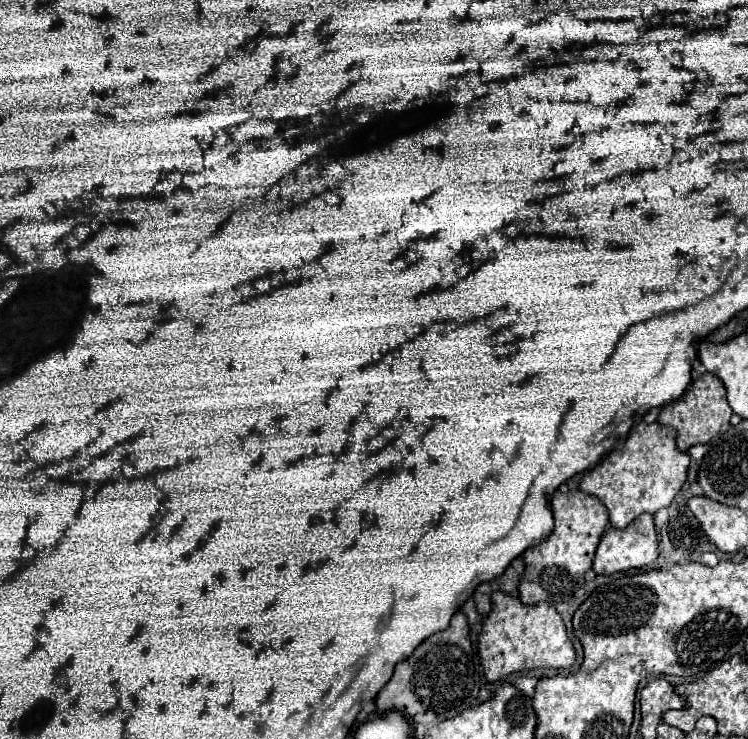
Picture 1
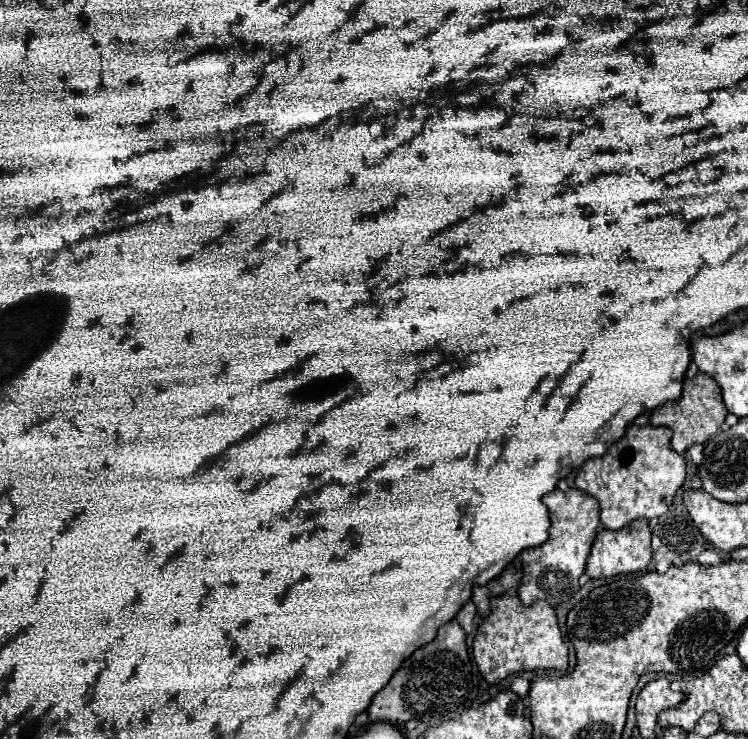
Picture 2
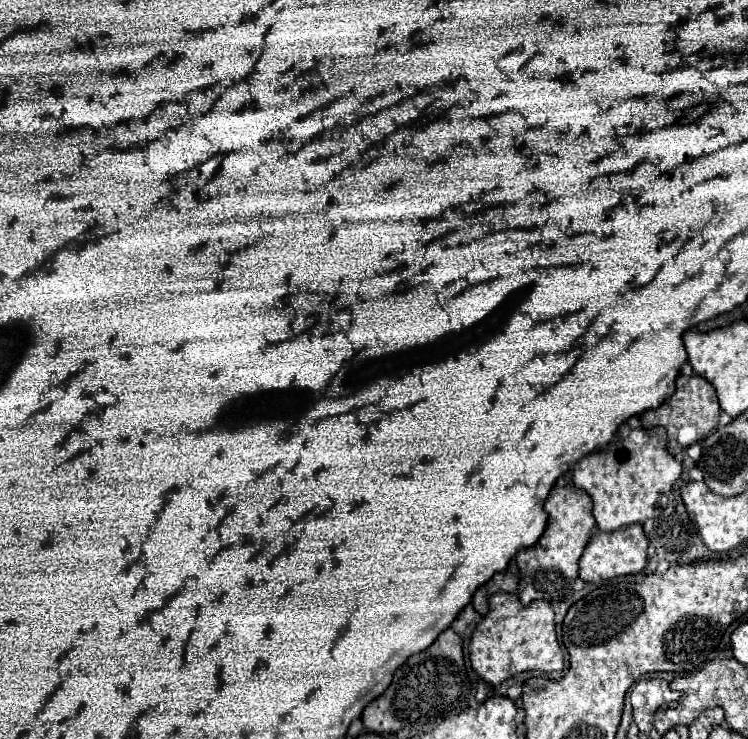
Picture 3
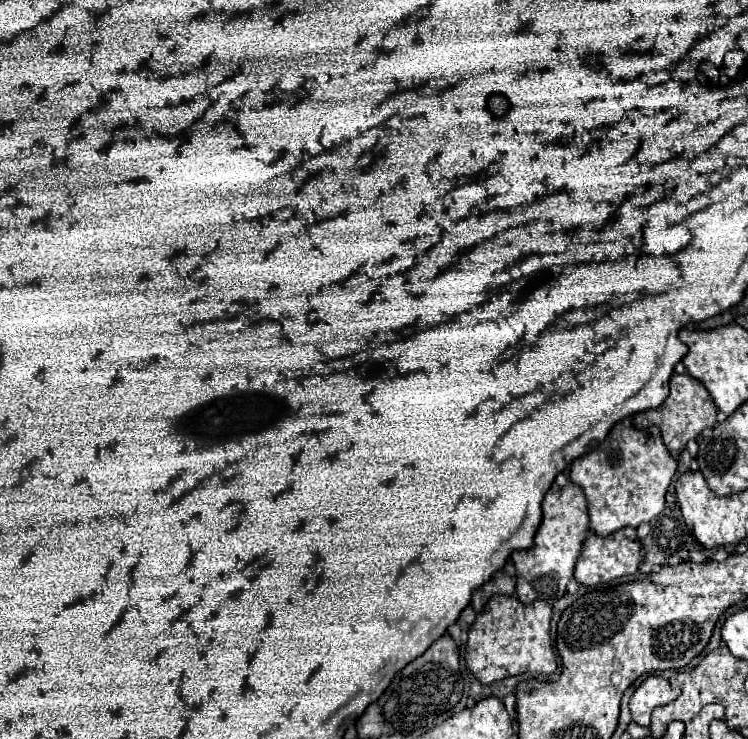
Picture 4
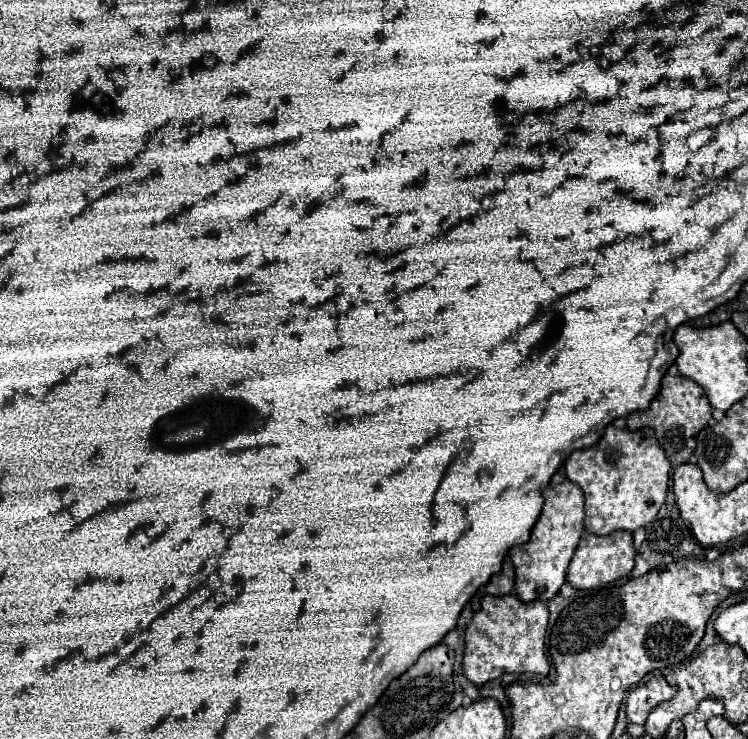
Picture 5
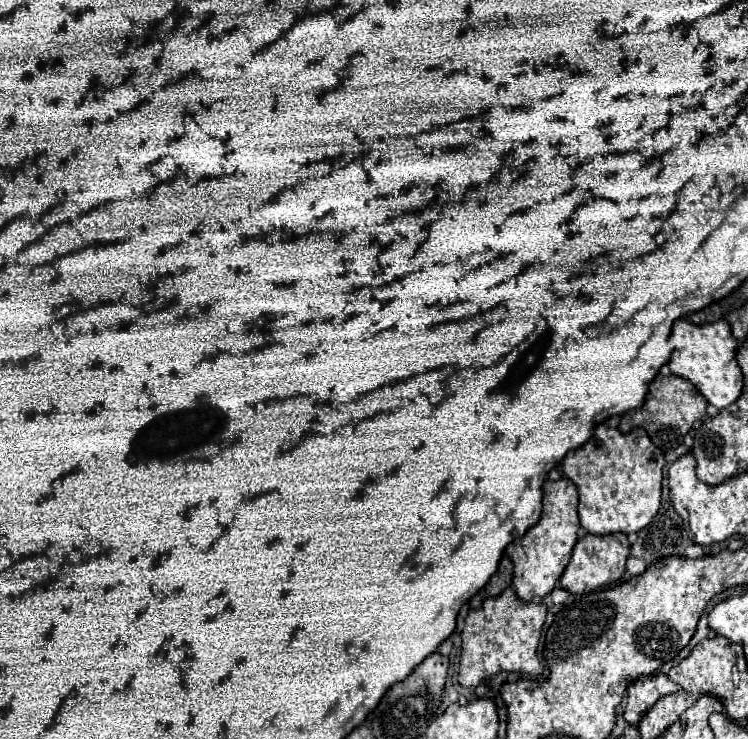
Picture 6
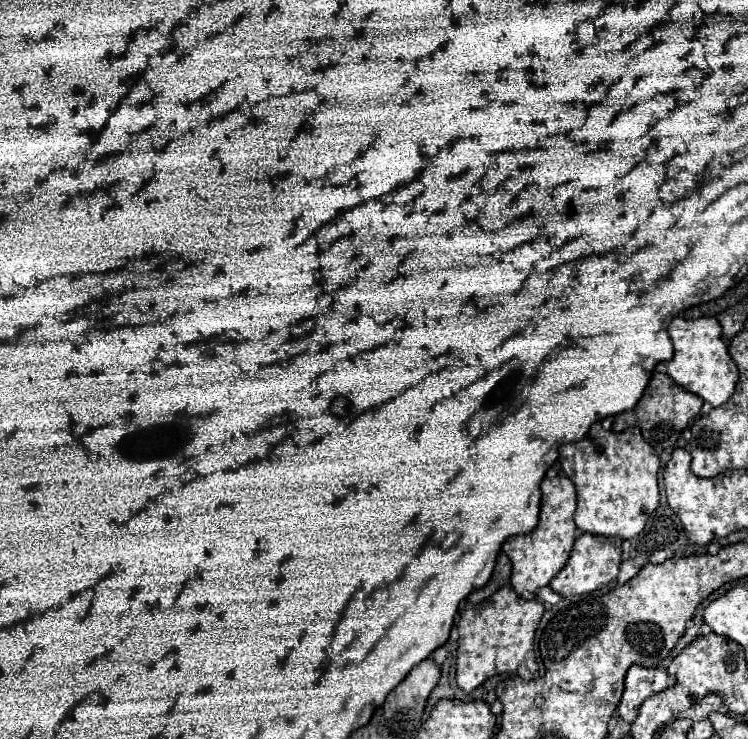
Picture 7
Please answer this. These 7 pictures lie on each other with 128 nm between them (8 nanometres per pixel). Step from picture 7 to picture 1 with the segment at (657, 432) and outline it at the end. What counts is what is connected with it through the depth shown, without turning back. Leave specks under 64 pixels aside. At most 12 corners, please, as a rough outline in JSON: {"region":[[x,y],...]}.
{"region":[[706,372],[658,422],[678,432],[676,446],[710,442],[729,423],[724,384]]}

